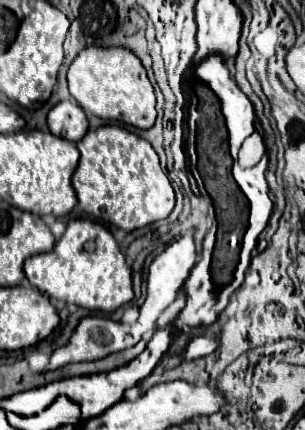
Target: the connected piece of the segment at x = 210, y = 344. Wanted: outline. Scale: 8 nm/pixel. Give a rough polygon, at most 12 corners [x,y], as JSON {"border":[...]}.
{"border":[[194,336],[180,352],[182,360],[196,360],[216,350],[216,340]]}

